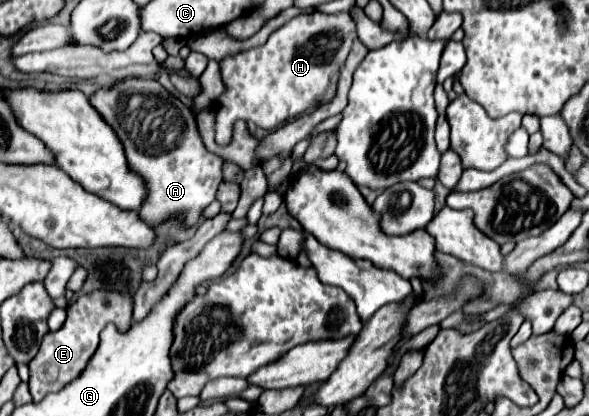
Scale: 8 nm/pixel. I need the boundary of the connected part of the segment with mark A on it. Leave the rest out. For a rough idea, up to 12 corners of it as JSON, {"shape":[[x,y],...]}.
{"shape":[[156,79],[90,95],[148,193],[140,217],[188,227],[222,159]]}

